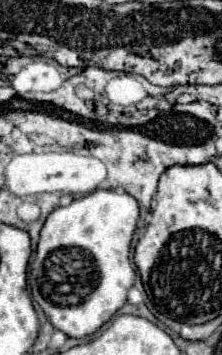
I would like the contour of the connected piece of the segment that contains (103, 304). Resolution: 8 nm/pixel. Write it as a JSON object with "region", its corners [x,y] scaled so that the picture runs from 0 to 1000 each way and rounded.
{"region":[[[441,532],[216,606],[144,735],[135,814],[216,904],[288,944],[342,955],[414,944],[568,854],[577,814],[613,789],[613,763],[586,735],[613,623],[622,572],[550,532]]]}

